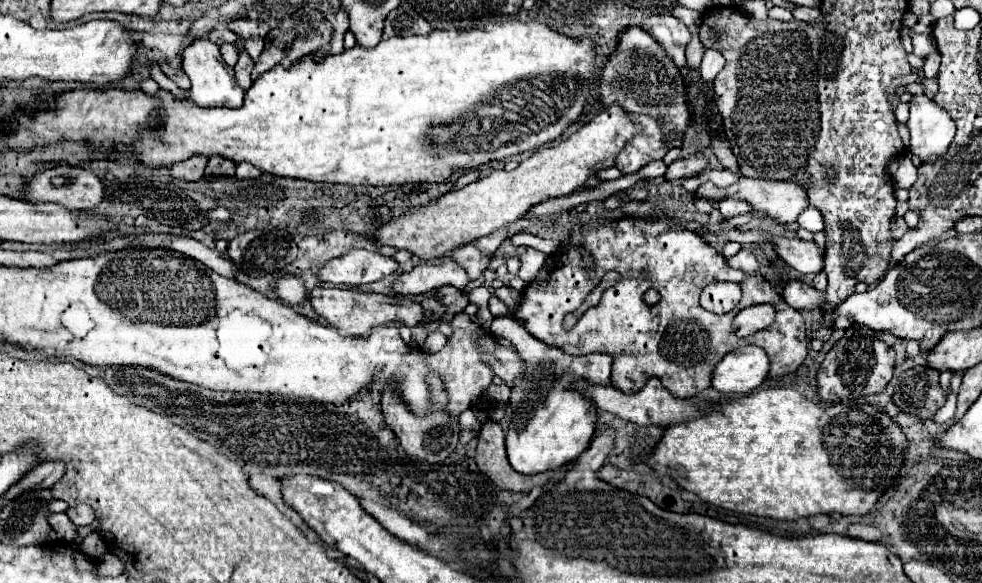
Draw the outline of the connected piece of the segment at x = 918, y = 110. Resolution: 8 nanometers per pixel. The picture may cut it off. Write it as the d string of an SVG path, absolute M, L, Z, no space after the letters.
M914 96L910 100L910 152L920 158L920 162L934 162L948 150L956 124L926 96Z

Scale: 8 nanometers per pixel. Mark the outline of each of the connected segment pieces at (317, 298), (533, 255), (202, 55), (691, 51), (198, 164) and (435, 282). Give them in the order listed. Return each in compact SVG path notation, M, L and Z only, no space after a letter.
M316 286L310 290L308 296L314 312L322 316L330 326L338 328L346 336L366 336L372 326L390 322L390 320L400 320L408 326L414 326L420 322L422 316L422 306L410 300L400 300L396 296L384 296L384 294L374 294L374 292L360 292L354 288L338 288L338 286Z
M520 246L520 248L516 250L516 256L518 256L520 262L522 262L518 276L520 276L524 282L534 280L534 276L538 276L538 272L542 270L542 264L544 264L546 258L548 258L548 254L538 252L538 250L534 250L534 248L528 248L528 246Z
M208 38L196 40L182 52L182 70L192 82L192 92L188 92L188 98L192 98L194 104L202 108L216 108L216 106L228 106L228 108L240 108L244 102L244 92L236 84L234 70L222 60L220 50L214 42Z
M698 28L698 38L694 38L691 33L691 41L686 48L686 58L688 60L688 65L690 68L700 68L700 64L703 57L704 48L699 39L699 28Z
M194 154L190 156L188 160L182 160L178 164L174 164L170 168L170 174L180 178L180 180L186 180L186 182L194 182L198 180L202 174L204 174L204 168L208 164L208 156L202 156L202 154Z
M446 262L446 264L420 264L414 266L410 272L404 272L396 282L394 282L394 292L396 294L426 294L432 292L440 286L454 286L454 288L464 288L468 282L466 270L456 264L456 262Z

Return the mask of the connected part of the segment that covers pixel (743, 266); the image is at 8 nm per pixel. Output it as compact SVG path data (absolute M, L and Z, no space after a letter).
M742 248L734 258L730 258L728 264L730 264L732 268L738 268L738 270L746 272L746 274L758 274L758 272L760 272L760 262L758 262L756 256L754 256L750 250L746 250L746 248Z

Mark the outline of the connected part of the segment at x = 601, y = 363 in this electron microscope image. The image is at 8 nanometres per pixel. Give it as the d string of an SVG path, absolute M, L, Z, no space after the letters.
M512 316L494 318L490 332L496 338L510 340L518 350L520 358L526 362L526 368L524 368L526 376L522 378L522 382L518 382L512 388L512 396L510 396L512 406L520 406L518 412L512 414L510 428L506 434L506 450L508 450L508 460L512 468L520 474L534 476L576 460L590 446L594 426L596 426L596 406L586 396L578 396L570 392L570 388L566 386L568 380L564 380L564 372L574 362L590 364L590 380L596 384L608 384L610 370L614 364L612 356L600 354L600 352L592 352L586 356L570 356L558 348L552 348L536 340Z

